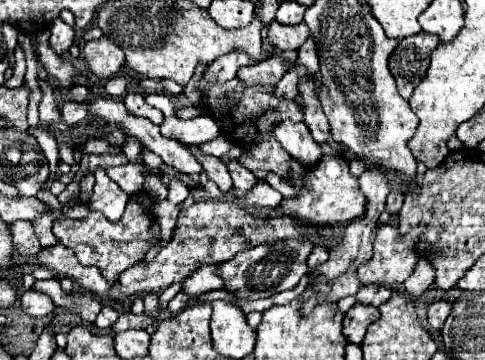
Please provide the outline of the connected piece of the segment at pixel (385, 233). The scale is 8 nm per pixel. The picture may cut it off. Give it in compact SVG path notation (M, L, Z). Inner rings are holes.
M384 225L378 229L376 233L376 239L374 239L374 253L372 257L362 263L356 271L358 275L358 281L362 287L366 285L382 285L382 287L398 287L400 283L404 283L404 279L408 279L408 275L412 275L414 271L414 265L416 265L416 255L414 255L414 249L416 249L416 239L420 237L420 231L424 227L414 227L408 235L398 235L398 229L396 227L390 227L390 225Z

